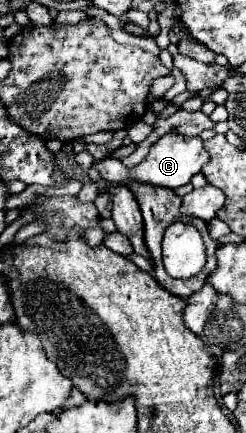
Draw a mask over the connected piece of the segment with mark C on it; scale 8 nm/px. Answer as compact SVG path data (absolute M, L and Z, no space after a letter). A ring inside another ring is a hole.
M166 133L164 137L160 137L152 147L150 153L144 157L144 161L132 169L124 167L122 161L114 159L114 157L106 157L102 161L96 163L96 169L100 171L100 175L106 181L114 181L114 183L148 183L148 185L156 185L156 187L168 187L168 189L176 189L182 187L186 183L190 183L192 175L200 173L200 169L204 167L204 163L210 159L210 155L206 153L202 139L200 137L184 137L178 133Z

